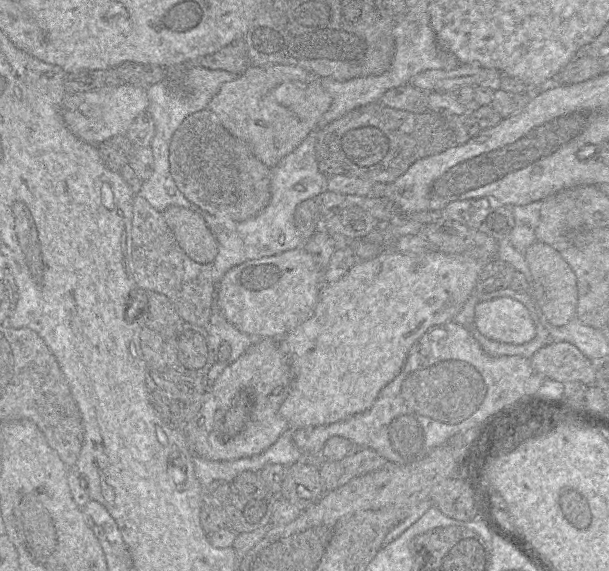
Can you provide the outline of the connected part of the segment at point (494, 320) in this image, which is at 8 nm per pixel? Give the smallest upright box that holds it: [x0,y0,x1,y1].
[474,297,536,344]

